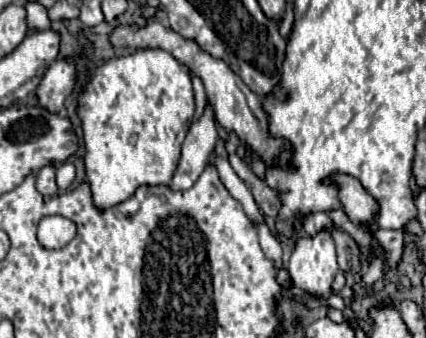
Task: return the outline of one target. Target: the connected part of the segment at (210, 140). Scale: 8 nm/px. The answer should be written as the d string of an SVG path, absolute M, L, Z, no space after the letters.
M207 104L203 116L191 124L189 134L183 142L181 158L169 184L171 190L189 190L195 184L195 180L207 166L209 156L213 154L215 140L217 140L215 114L213 108Z

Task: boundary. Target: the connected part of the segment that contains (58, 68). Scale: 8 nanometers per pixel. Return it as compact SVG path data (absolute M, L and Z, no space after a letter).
M55 60L35 90L37 106L43 106L45 110L51 110L53 114L61 112L65 98L73 92L73 86L75 86L73 62L71 60Z

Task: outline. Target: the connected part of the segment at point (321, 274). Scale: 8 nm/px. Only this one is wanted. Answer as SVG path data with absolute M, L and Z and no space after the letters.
M327 230L313 238L297 238L289 260L289 276L297 288L317 298L329 296L337 272L335 244Z

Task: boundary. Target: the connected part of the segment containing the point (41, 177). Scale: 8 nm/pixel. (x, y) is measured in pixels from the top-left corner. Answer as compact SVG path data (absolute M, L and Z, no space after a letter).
M45 166L39 170L37 174L37 190L43 194L43 196L53 196L57 194L57 184L55 184L55 166Z

